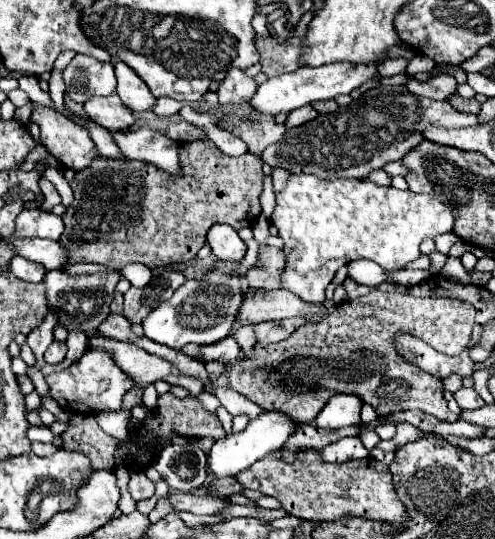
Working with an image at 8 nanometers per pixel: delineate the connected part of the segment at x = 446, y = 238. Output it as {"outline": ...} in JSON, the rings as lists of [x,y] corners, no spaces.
{"outline":[[[445,233],[445,235],[435,237],[435,247],[437,247],[437,251],[441,251],[445,255],[445,249],[449,249],[455,241],[459,241],[459,237],[455,237],[453,233]]]}

